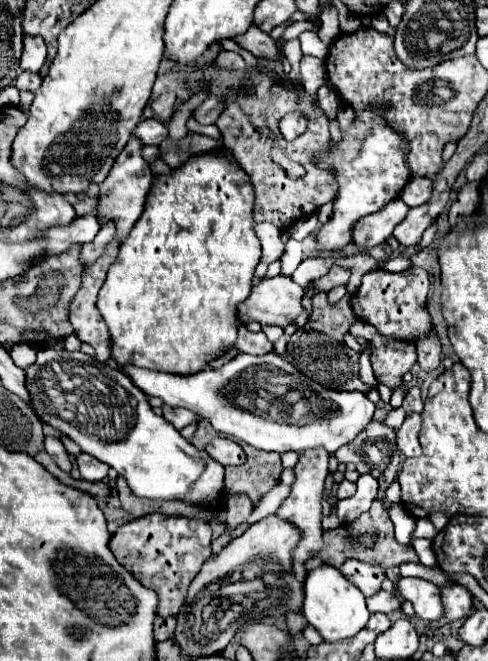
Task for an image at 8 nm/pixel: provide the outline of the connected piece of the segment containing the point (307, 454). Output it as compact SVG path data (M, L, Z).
M316 447L316 449L306 449L294 471L296 471L296 481L292 485L292 493L288 495L288 499L280 505L280 509L276 511L278 517L294 523L300 527L302 531L302 539L298 543L298 547L294 549L294 573L296 577L300 579L300 583L304 581L306 577L306 569L304 569L304 561L312 557L314 551L322 549L322 525L320 525L320 519L322 519L322 507L320 507L320 495L322 495L322 487L324 487L324 479L328 475L328 451L322 449L322 447Z

